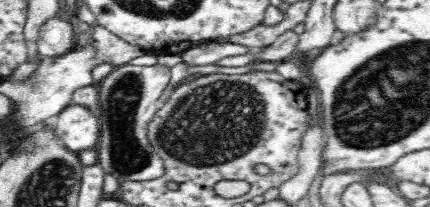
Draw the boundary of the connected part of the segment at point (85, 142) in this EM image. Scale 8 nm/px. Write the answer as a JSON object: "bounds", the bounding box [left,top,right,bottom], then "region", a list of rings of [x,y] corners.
{"bounds":[54,105,100,155],"region":[[[68,105],[55,120],[54,131],[66,148],[78,155],[98,148],[100,124],[97,114],[83,105]]]}

